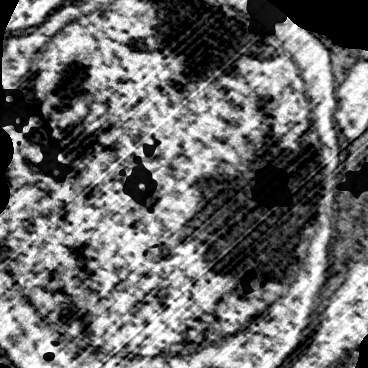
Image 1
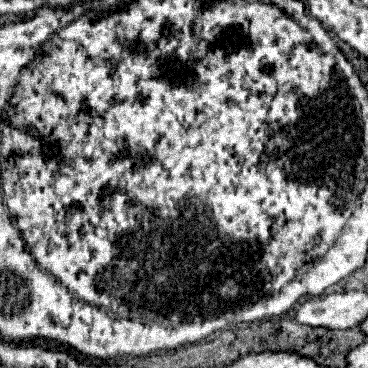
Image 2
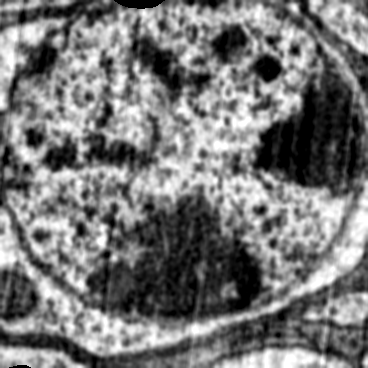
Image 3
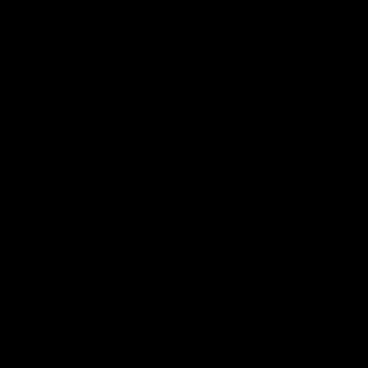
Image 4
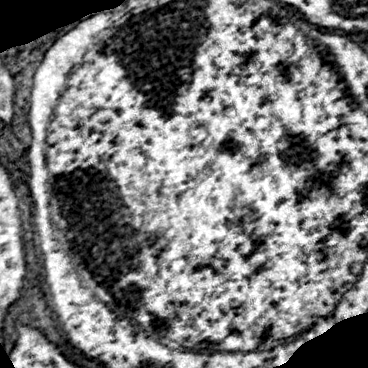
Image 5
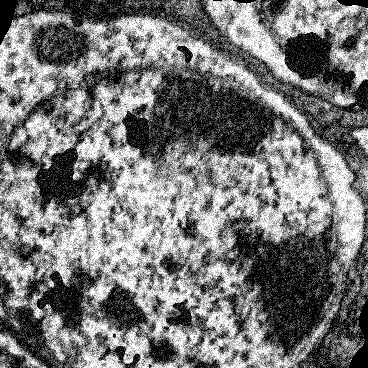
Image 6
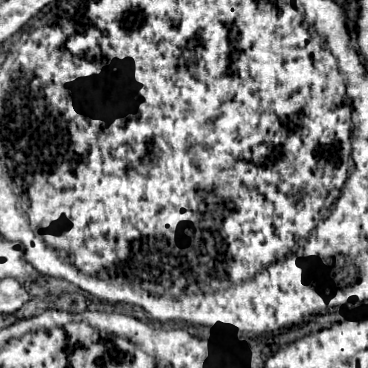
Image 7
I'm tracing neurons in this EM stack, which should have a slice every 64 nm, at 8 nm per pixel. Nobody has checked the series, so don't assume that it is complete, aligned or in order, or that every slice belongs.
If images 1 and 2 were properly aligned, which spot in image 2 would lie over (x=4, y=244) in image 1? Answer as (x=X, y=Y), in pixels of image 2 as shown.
(x=58, y=42)

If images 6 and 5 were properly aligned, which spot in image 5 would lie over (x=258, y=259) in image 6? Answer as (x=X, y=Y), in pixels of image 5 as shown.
(x=164, y=89)

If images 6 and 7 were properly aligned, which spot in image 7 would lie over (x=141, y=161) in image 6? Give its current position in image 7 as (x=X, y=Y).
(x=221, y=191)

